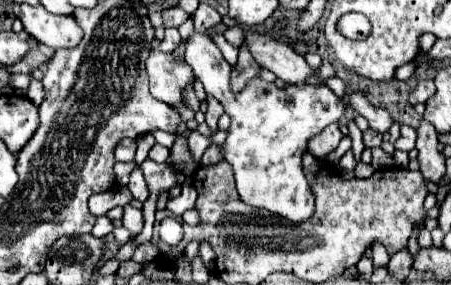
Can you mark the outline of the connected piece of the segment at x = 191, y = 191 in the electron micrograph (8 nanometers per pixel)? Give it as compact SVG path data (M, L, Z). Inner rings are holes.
M186 179L182 184L181 194L167 200L167 210L171 210L175 216L181 216L183 212L195 208L197 191L192 179Z

